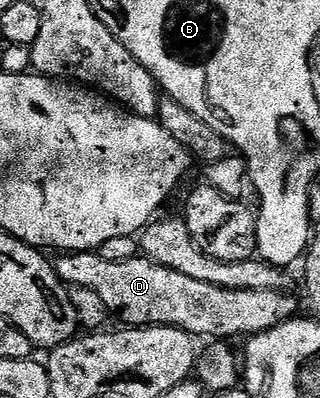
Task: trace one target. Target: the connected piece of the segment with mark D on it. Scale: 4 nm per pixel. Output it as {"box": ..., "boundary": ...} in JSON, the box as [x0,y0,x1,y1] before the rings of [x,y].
{"box":[54,252,297,342],"boundary":[[[74,252],[64,254],[55,261],[54,267],[57,275],[65,285],[73,289],[80,288],[85,293],[104,303],[109,313],[117,316],[124,326],[134,328],[146,328],[153,324],[181,328],[190,335],[203,338],[212,336],[217,341],[224,342],[228,336],[257,336],[266,330],[274,330],[274,326],[285,324],[297,315],[296,300],[288,290],[230,290],[222,286],[210,286],[210,282],[198,282],[198,278],[190,278],[186,274],[178,274],[178,270],[170,270],[170,266],[158,266],[153,260],[144,259],[143,255],[135,256],[133,260],[126,262],[106,262],[96,252]]]}

